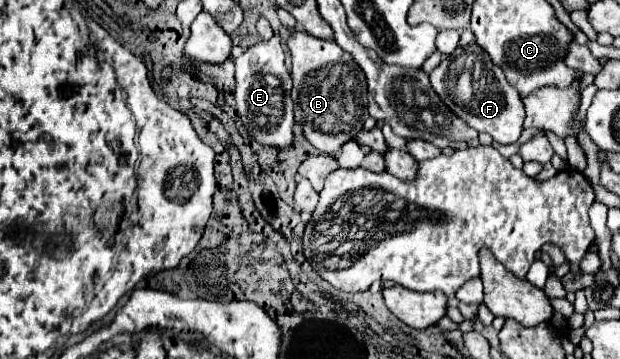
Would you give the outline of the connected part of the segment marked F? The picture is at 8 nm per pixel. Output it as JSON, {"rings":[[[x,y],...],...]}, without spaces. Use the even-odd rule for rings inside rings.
{"rings":[[[475,42],[457,48],[451,56],[447,56],[433,72],[431,72],[431,86],[439,94],[439,98],[471,128],[477,132],[487,132],[493,136],[499,144],[513,144],[517,142],[521,130],[523,130],[523,102],[505,80],[505,74],[501,68],[497,68],[489,54],[479,48]],[[469,80],[469,82],[465,82]]]}

